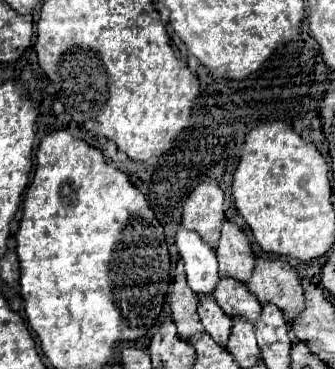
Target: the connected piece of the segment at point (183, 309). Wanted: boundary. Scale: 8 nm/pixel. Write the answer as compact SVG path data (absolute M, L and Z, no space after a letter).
M178 261L176 265L176 277L170 287L170 309L172 309L172 321L176 323L178 335L182 339L192 341L194 337L200 337L204 333L204 327L196 313L198 297L196 293L192 293L192 289L188 289L182 261Z

